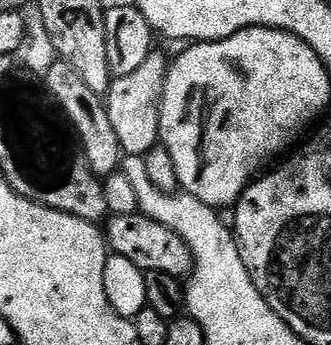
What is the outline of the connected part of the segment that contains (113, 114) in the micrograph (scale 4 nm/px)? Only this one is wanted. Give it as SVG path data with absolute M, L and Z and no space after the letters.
M152 51L145 63L137 67L137 71L114 78L105 94L109 123L113 123L113 131L117 131L117 139L126 155L143 157L151 148L160 144L159 108L168 68L168 58L163 58L159 51Z

